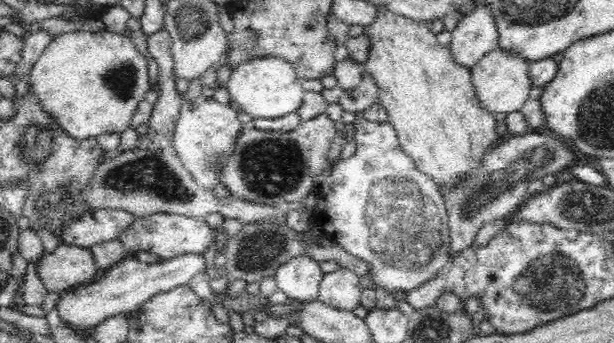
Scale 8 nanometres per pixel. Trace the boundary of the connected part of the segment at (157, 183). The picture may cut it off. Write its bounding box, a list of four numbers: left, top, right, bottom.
[36,26,290,238]

